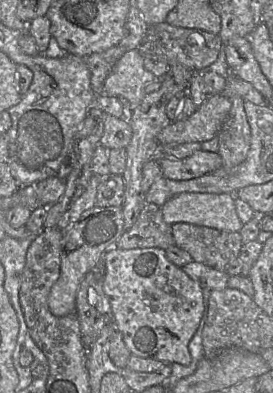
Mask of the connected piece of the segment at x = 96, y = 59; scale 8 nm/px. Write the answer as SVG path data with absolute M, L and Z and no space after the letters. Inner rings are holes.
M116 45L103 52L93 53L85 57L91 73L91 88L96 96L104 95L104 83L114 65L125 53L126 50L123 47Z

